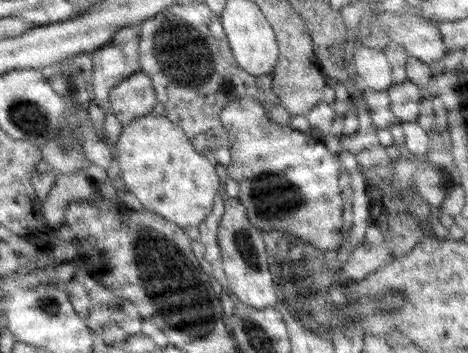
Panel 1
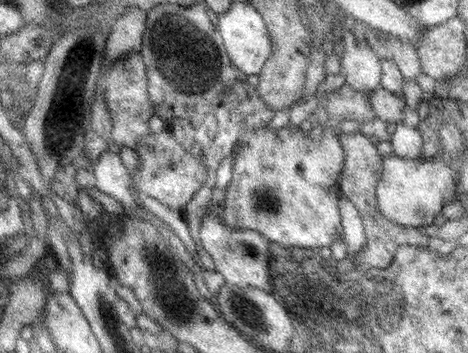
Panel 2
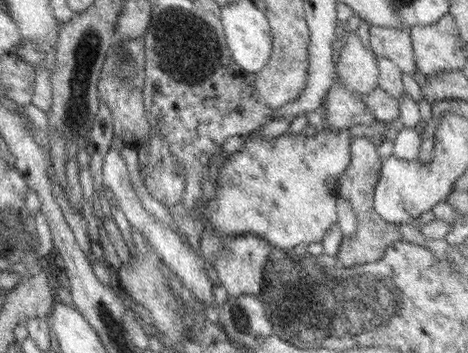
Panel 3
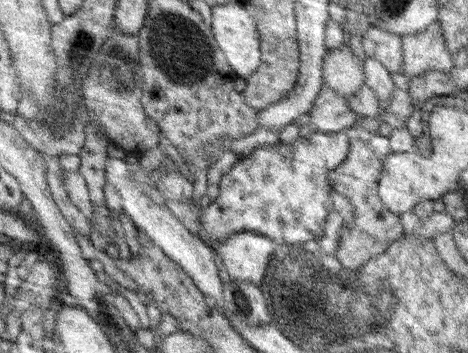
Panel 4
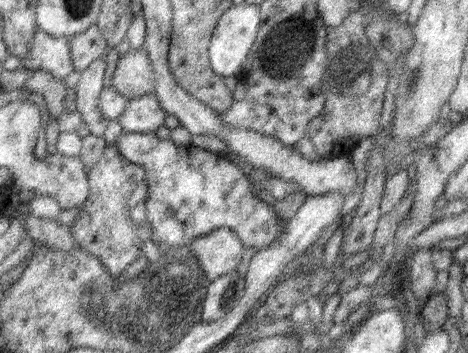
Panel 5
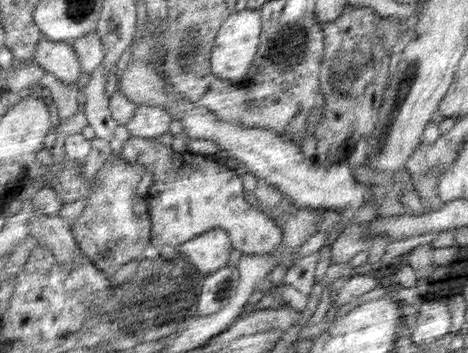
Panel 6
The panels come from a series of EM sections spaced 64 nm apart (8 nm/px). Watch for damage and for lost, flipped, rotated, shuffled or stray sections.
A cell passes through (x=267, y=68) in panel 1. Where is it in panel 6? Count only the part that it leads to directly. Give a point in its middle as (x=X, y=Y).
(x=233, y=53)

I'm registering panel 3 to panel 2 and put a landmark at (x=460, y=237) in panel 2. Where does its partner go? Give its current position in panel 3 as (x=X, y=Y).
(x=451, y=234)

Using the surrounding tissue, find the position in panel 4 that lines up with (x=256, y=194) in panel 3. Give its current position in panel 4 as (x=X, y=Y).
(x=257, y=195)

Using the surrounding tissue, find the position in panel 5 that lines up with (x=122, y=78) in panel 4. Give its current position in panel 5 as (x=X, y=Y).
(x=345, y=78)

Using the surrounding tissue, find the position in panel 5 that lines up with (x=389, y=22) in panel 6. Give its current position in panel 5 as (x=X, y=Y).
(x=387, y=28)

